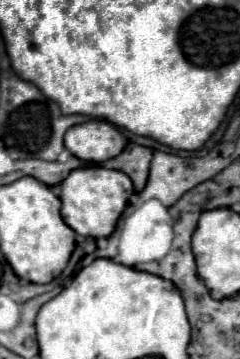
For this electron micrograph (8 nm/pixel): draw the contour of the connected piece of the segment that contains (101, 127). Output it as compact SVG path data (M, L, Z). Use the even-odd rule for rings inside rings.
M91 119L75 125L65 133L65 147L79 159L89 163L103 163L117 157L127 145L127 139L115 125L103 119Z

